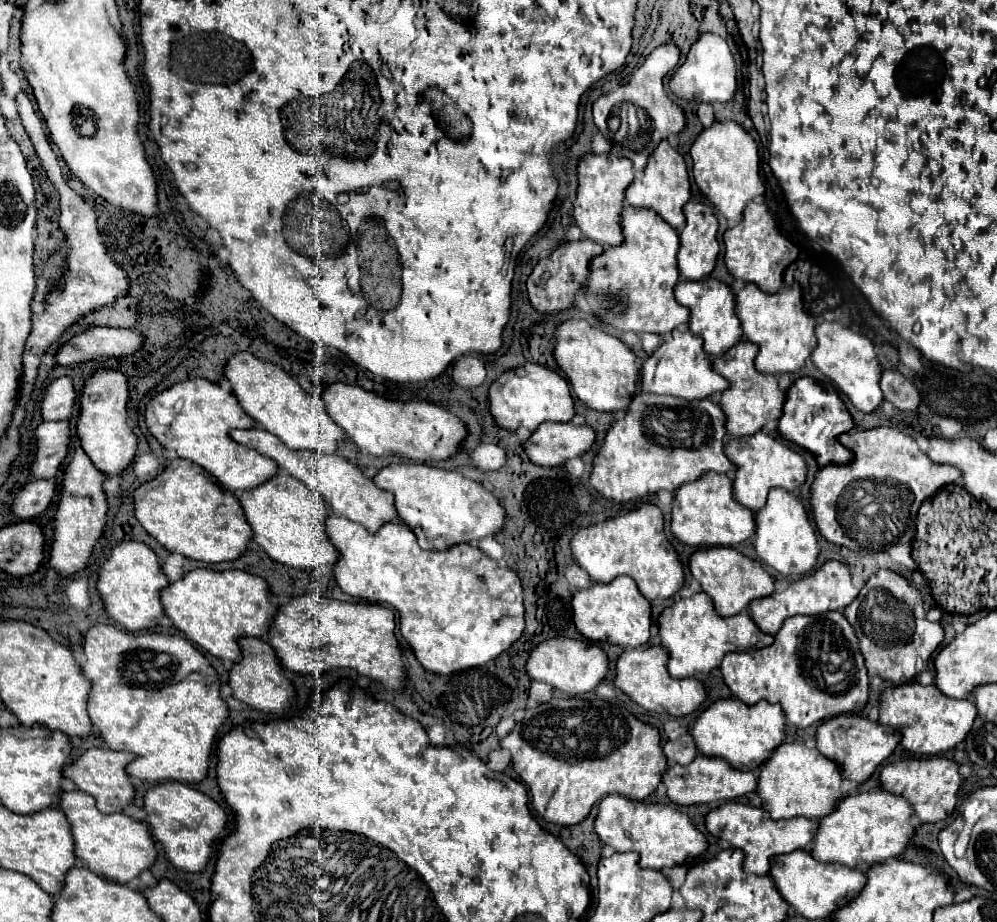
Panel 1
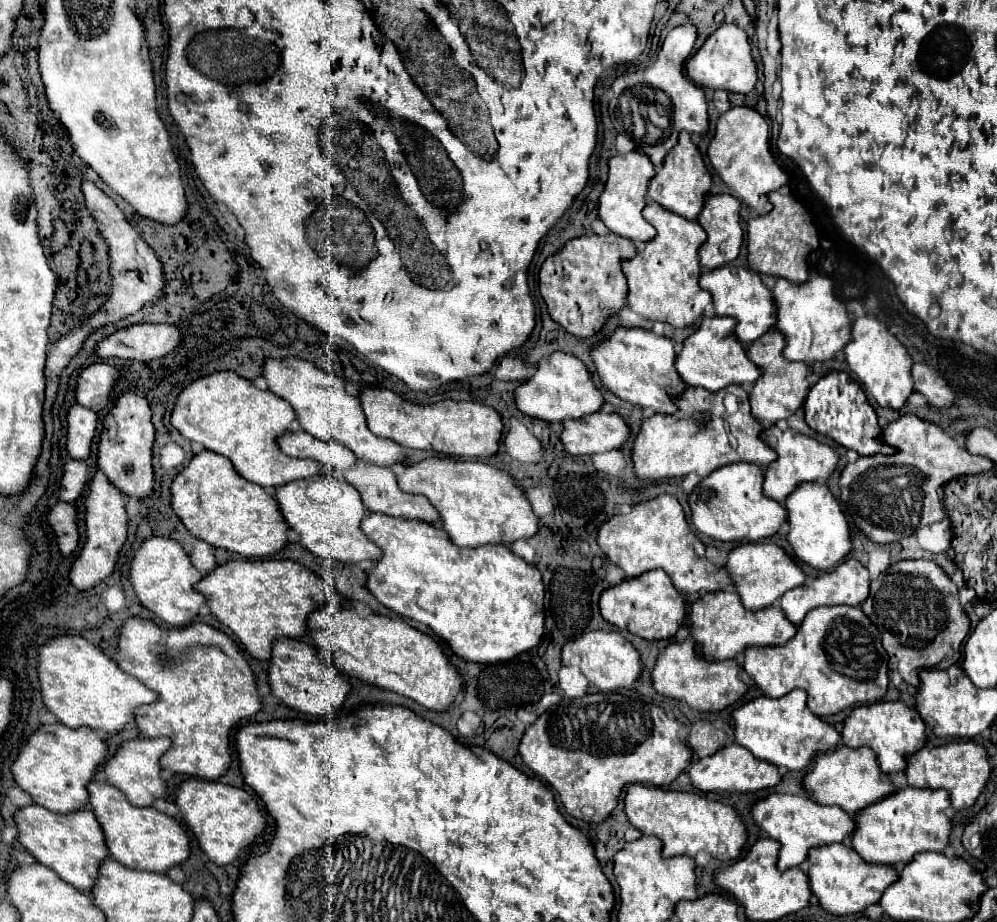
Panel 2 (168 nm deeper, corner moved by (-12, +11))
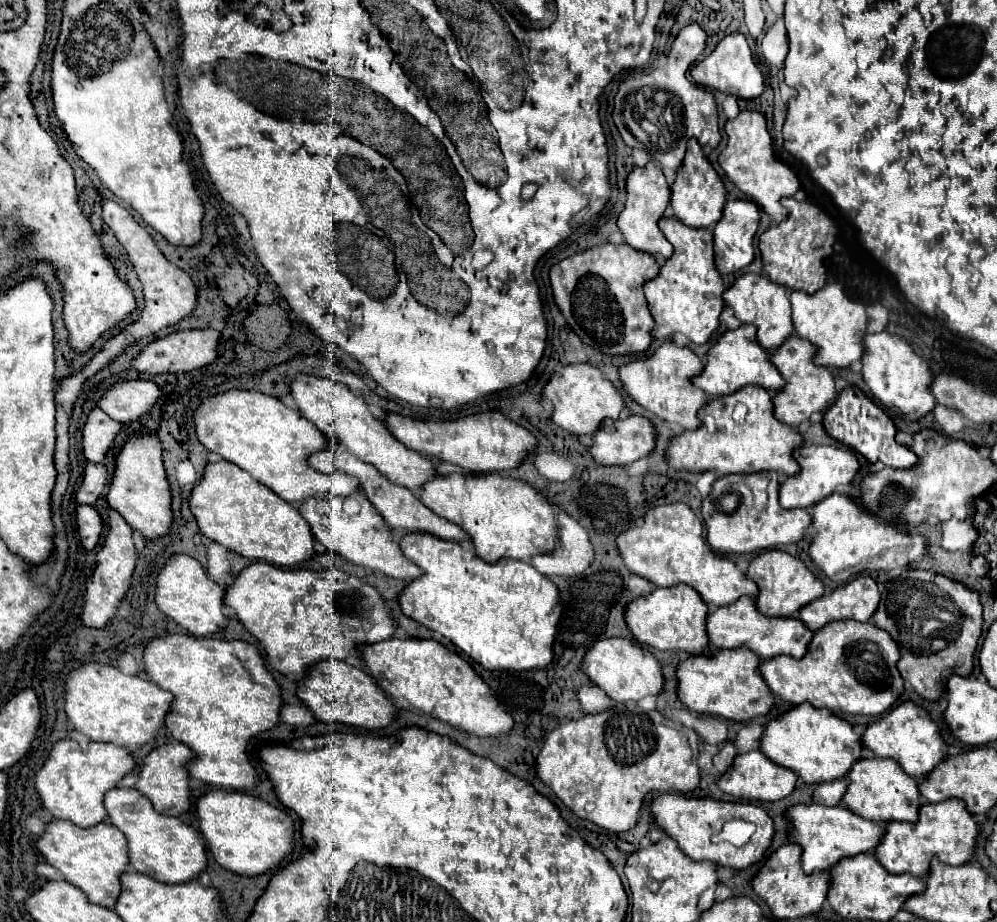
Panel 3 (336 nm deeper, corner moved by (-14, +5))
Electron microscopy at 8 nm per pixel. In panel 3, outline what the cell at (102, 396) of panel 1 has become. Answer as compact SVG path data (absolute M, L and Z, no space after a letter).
M133 436L123 450L117 454L113 482L107 494L109 506L119 512L125 522L137 530L147 542L153 542L171 530L173 512L171 512L171 490L161 462L161 444L155 436Z

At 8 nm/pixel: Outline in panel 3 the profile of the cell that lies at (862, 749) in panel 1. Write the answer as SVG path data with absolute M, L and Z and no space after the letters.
M911 700L901 702L883 718L875 720L863 734L863 746L879 758L891 758L899 762L913 778L927 776L931 768L935 768L947 756L947 744L939 732L939 726L927 718L927 710L923 706L917 706Z

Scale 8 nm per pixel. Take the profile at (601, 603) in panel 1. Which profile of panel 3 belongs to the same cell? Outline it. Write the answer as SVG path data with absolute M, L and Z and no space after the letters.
M677 584L671 588L657 588L649 596L633 600L625 616L627 616L629 630L633 632L635 640L641 644L647 644L659 650L681 650L687 654L711 654L709 636L705 630L707 612L709 612L707 604L699 598L699 594L691 586Z

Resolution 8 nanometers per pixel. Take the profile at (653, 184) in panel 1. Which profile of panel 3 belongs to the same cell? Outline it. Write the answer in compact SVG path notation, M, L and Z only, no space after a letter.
M691 138L691 142L687 144L683 164L681 164L679 172L677 172L675 184L671 186L671 208L675 210L675 216L687 226L711 228L721 218L721 210L725 206L725 196L727 196L727 190L725 190L719 174L707 162L699 142L695 138Z

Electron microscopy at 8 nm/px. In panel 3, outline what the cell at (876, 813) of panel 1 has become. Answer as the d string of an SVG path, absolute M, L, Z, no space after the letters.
M945 800L939 804L923 804L919 810L919 820L915 824L911 822L887 822L885 824L885 836L881 840L881 844L877 846L877 858L879 862L883 862L883 866L893 872L893 874L913 874L913 876L925 876L929 874L929 866L931 866L931 858L937 856L941 862L945 864L967 864L973 860L975 856L975 846L977 846L977 836L981 834L979 824L973 820L973 816L967 812L965 804L961 800Z

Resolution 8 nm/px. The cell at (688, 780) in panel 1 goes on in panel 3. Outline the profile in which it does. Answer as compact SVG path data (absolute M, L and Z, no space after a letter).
M751 750L745 754L737 754L729 772L725 772L719 780L719 788L731 794L737 800L757 800L757 802L773 802L789 796L795 790L797 774L789 768L773 764L761 750Z

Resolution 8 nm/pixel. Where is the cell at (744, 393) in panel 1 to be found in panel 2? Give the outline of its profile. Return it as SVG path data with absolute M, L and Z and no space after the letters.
M771 328L769 332L765 332L757 342L753 342L747 348L747 356L749 360L755 362L755 366L761 370L761 376L757 378L757 382L753 384L751 392L749 392L749 402L751 402L751 414L753 418L761 424L761 426L771 426L781 418L789 418L799 406L803 406L805 396L811 388L811 384L807 382L807 374L809 374L809 366L803 362L789 362L781 356L785 342L779 330Z

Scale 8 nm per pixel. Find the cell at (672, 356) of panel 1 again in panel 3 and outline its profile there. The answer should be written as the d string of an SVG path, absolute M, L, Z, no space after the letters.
M743 324L737 330L727 330L719 342L713 346L713 350L709 352L709 362L705 366L705 370L701 372L701 376L697 376L693 380L695 386L699 386L705 394L709 394L711 398L717 396L729 396L749 384L753 386L761 386L773 392L779 392L787 382L783 380L783 376L779 374L779 370L775 368L775 364L769 360L771 354L763 350L763 346L759 346L753 338L755 338L757 330L751 324Z

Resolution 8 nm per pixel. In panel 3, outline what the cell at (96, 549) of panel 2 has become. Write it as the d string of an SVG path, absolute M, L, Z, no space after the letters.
M109 510L109 528L105 534L105 542L103 542L101 550L97 552L97 568L87 582L85 606L83 606L83 614L81 614L85 626L105 628L115 618L119 604L123 602L123 598L129 592L135 564L137 564L137 552L133 546L133 530L115 510Z

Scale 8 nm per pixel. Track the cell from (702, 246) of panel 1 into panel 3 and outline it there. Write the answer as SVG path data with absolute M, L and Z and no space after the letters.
M729 200L723 208L723 216L721 220L715 224L715 266L721 274L731 274L737 272L745 266L751 264L751 260L755 258L755 246L753 246L753 238L755 232L759 228L759 206L751 200Z

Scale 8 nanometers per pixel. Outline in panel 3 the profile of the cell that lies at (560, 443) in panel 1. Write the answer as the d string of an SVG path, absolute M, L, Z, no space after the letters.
M627 416L617 422L605 420L593 438L595 438L595 444L589 448L589 452L595 458L595 462L605 466L627 466L653 452L655 440L657 440L657 428L645 416Z

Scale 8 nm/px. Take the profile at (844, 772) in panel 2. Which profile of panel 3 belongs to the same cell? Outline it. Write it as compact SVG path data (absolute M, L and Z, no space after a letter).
M861 758L853 764L847 774L849 786L847 794L841 800L841 806L849 808L857 816L875 822L893 822L893 820L909 820L915 822L919 818L919 806L923 806L923 798L919 794L919 784L915 778L907 776L895 760L887 758Z

